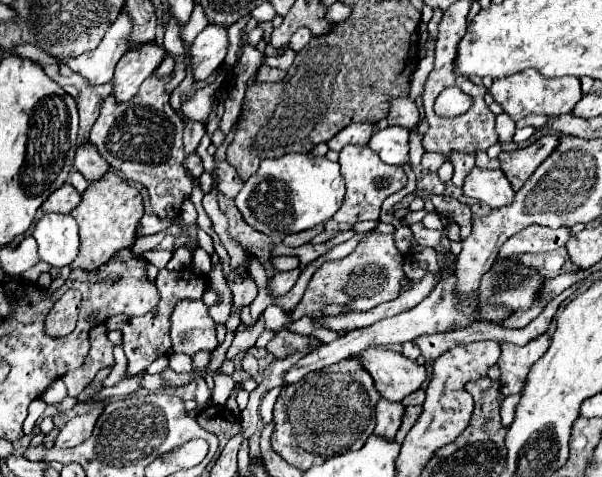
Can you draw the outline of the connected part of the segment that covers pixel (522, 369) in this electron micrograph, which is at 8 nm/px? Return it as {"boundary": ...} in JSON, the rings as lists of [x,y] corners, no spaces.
{"boundary":[[[539,335],[537,339],[533,339],[523,347],[501,343],[503,353],[497,361],[497,367],[501,371],[501,379],[499,379],[501,397],[509,397],[521,391],[521,383],[525,383],[531,365],[547,351],[549,345],[551,339],[547,335]]]}

